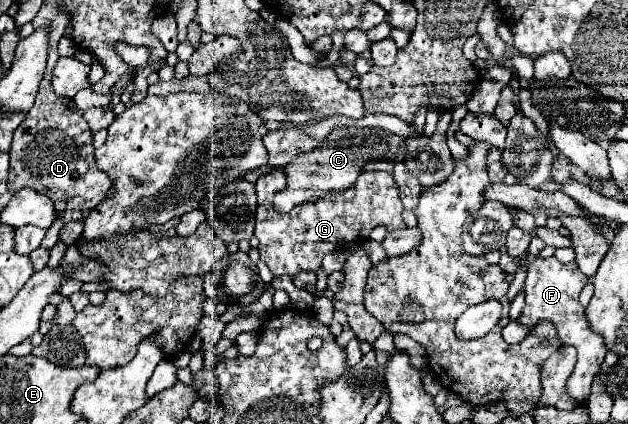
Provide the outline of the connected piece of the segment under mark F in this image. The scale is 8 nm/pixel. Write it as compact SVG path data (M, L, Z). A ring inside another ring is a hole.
M536 256L526 272L526 284L524 284L526 306L520 314L520 318L516 320L522 326L534 328L540 318L550 318L558 328L560 341L576 348L578 360L572 376L566 380L566 392L570 398L574 398L578 402L584 402L590 396L592 378L598 374L600 364L604 362L604 356L606 356L604 340L602 340L602 336L596 336L596 332L592 332L590 326L586 324L584 308L578 300L584 284L586 284L586 276L576 268L576 264L560 264L556 260L556 256L550 256L550 258Z

